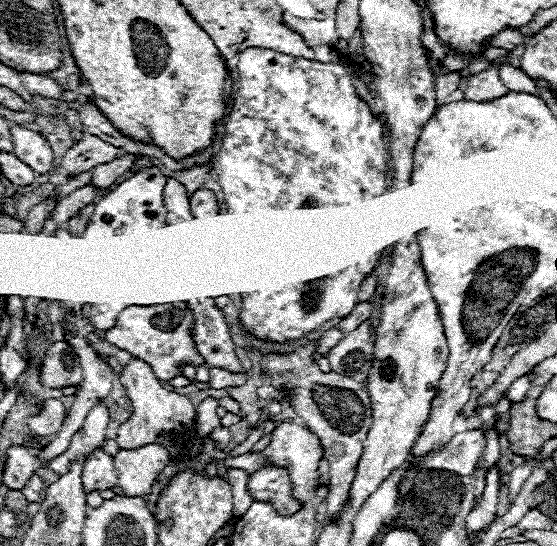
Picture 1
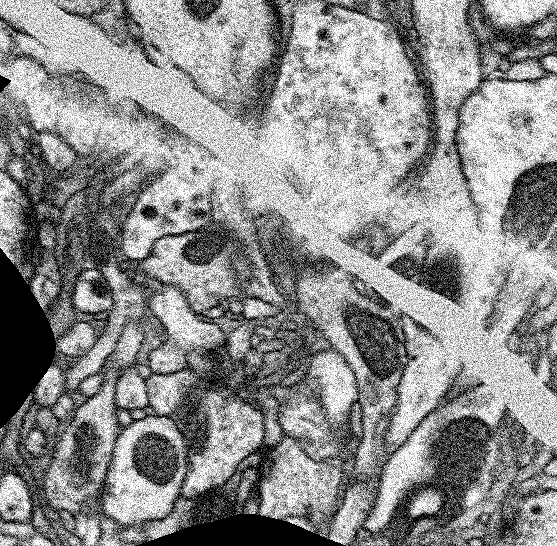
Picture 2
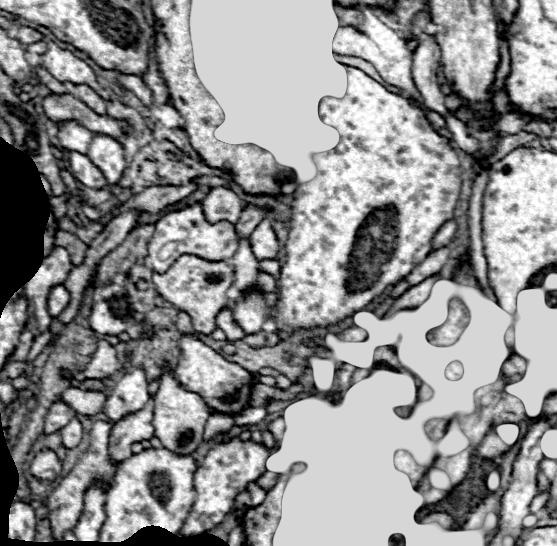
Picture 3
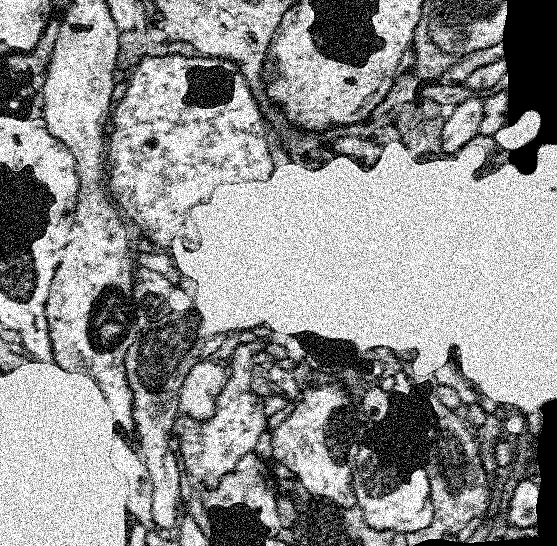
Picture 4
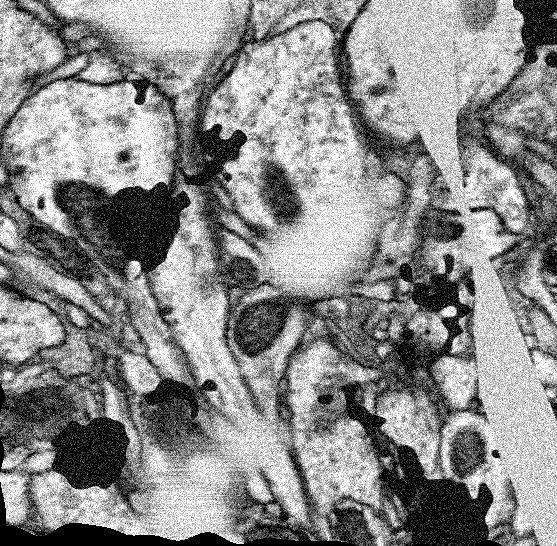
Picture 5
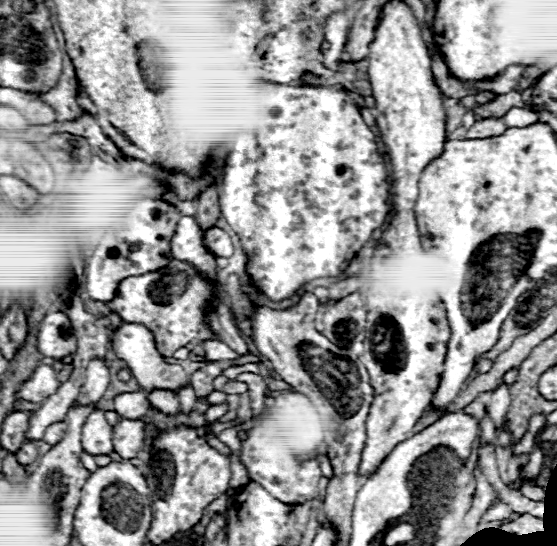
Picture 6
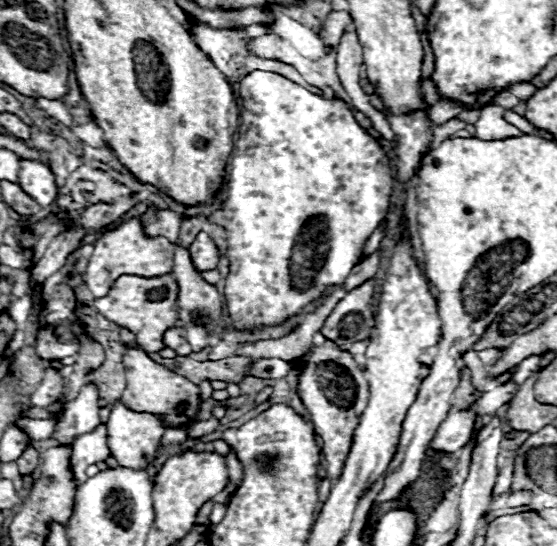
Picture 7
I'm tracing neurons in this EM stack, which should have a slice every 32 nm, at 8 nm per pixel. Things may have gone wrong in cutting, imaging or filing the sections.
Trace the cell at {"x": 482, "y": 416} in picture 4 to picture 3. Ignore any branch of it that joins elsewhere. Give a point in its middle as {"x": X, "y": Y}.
{"x": 72, "y": 433}

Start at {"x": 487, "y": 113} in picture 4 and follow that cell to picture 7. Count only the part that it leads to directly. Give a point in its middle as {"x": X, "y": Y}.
{"x": 0, "y": 170}

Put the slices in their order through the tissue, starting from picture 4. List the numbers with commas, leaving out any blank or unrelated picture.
4, 6, 2, 1, 5, 7, 3

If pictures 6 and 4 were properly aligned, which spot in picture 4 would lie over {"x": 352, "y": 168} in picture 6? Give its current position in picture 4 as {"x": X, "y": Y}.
{"x": 140, "y": 142}

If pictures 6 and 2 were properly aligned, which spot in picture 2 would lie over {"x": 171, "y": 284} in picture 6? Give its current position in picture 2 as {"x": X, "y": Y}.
{"x": 209, "y": 243}

